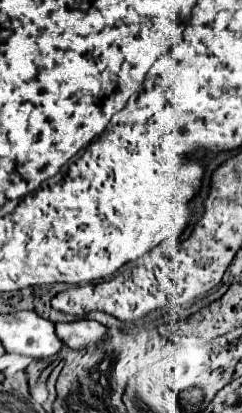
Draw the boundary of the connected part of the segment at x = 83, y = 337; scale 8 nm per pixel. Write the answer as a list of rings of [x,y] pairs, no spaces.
[[[79,319],[69,323],[55,323],[55,333],[67,347],[95,345],[105,337],[105,327],[93,319]]]

